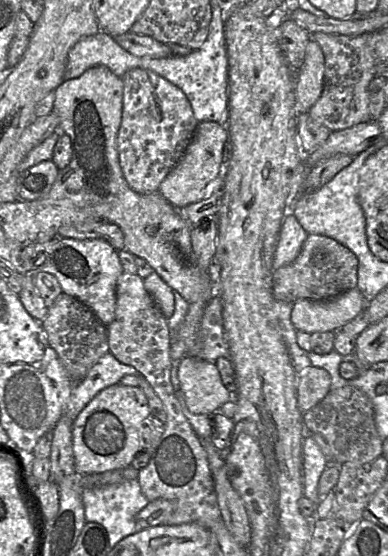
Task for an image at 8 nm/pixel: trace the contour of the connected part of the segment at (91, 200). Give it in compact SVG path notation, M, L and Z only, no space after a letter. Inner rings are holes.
M94 66L81 76L64 80L55 90L52 112L59 118L59 132L66 134L72 145L69 164L59 170L48 198L69 199L78 207L85 208L95 217L118 225L125 241L125 250L134 256L144 258L159 276L183 298L192 303L197 301L205 290L216 293L208 272L200 269L191 244L191 225L181 209L175 209L159 192L138 193L127 184L119 165L117 133L121 123L123 105L123 81L105 66Z

